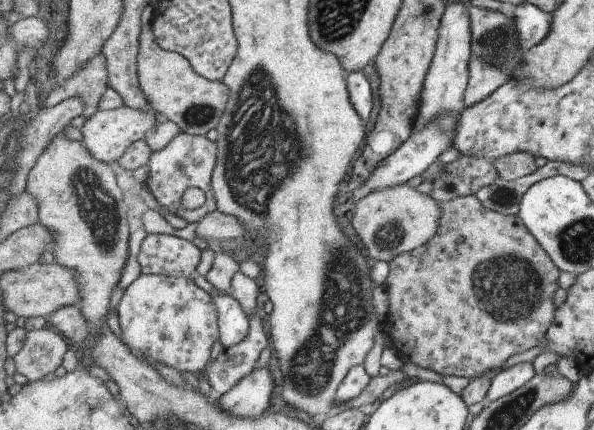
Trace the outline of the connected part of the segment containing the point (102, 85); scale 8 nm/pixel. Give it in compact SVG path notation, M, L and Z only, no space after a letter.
M101 51L95 56L82 72L63 85L54 86L44 97L43 108L52 108L73 96L83 100L83 118L86 122L98 111L101 96L110 87L108 78L107 58Z

